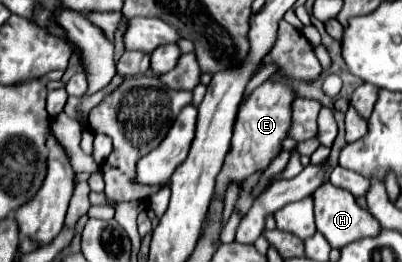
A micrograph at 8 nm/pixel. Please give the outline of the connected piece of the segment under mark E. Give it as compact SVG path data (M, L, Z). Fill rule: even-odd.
M271 77L263 85L259 85L251 93L251 97L241 105L233 127L231 153L227 155L225 165L217 175L215 193L223 195L231 181L241 183L255 171L265 169L271 163L271 159L281 151L281 141L287 137L291 125L291 101L293 101L293 91L287 85L287 81L281 77Z

